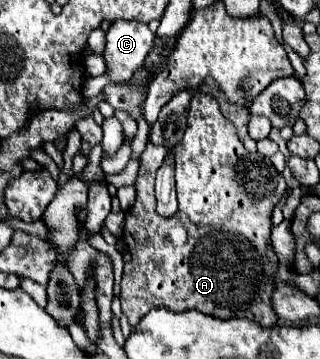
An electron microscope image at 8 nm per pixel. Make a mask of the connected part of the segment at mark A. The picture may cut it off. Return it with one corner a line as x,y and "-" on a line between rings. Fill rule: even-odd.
194,91
188,111
188,129
184,139
174,147
176,159
176,193
178,193
178,211
172,217
162,217
156,213
156,197
154,197
154,179
156,171
166,157
166,149
158,145
146,145
140,155
140,171
134,183
136,187
136,203
126,211
126,227
122,233
122,241
132,253
132,261
124,265
122,275
122,311
130,319
130,325
138,323
142,315
146,315
152,307
166,305
174,311
196,309
200,313
218,317
218,319
250,319
260,327
278,325
278,315
272,307
272,293
276,289
276,273
278,273
278,257
272,249
270,231
272,231
272,209
280,201
286,191
286,181
272,167
272,163
262,155
250,155
238,135
236,127
222,117
218,103
212,95
-
172,227
186,229
186,241
176,245
170,239

